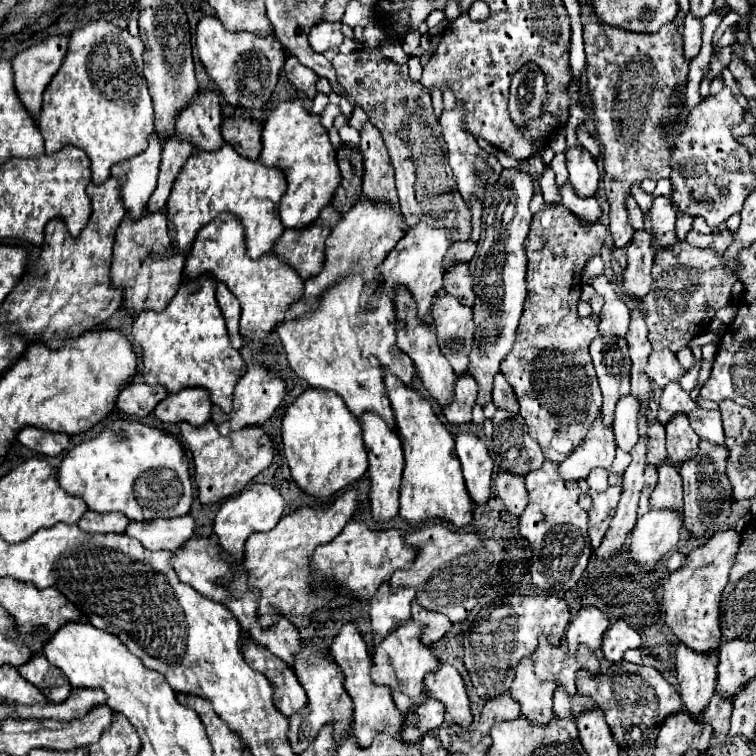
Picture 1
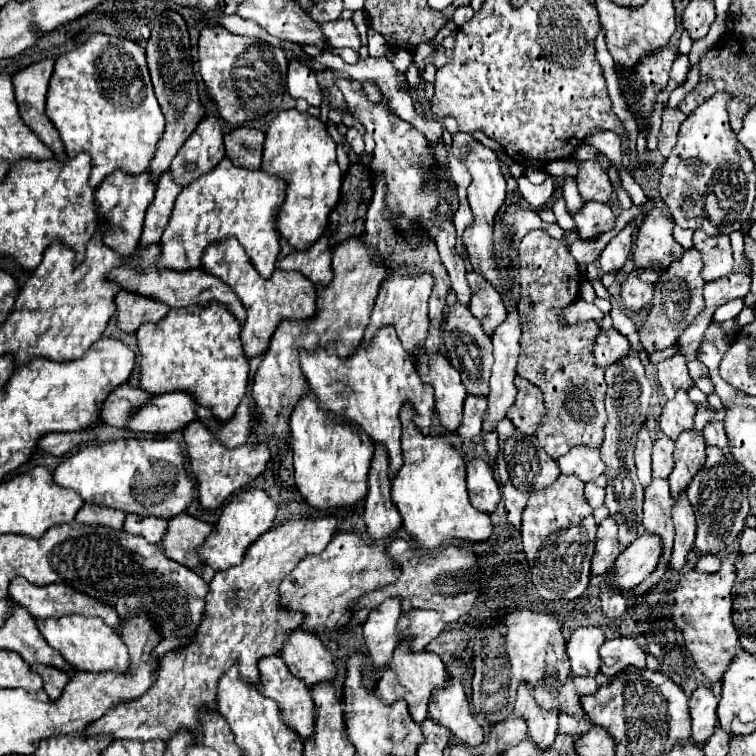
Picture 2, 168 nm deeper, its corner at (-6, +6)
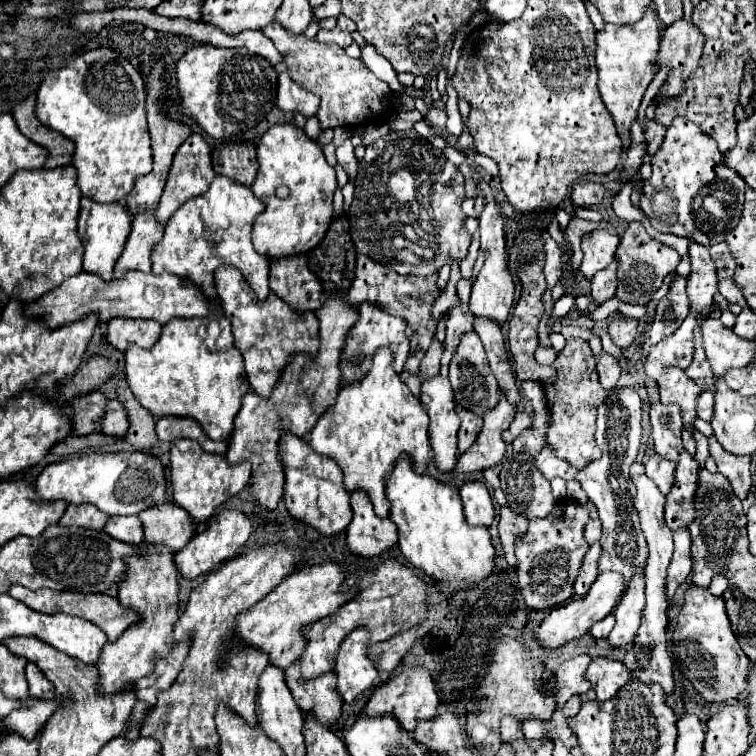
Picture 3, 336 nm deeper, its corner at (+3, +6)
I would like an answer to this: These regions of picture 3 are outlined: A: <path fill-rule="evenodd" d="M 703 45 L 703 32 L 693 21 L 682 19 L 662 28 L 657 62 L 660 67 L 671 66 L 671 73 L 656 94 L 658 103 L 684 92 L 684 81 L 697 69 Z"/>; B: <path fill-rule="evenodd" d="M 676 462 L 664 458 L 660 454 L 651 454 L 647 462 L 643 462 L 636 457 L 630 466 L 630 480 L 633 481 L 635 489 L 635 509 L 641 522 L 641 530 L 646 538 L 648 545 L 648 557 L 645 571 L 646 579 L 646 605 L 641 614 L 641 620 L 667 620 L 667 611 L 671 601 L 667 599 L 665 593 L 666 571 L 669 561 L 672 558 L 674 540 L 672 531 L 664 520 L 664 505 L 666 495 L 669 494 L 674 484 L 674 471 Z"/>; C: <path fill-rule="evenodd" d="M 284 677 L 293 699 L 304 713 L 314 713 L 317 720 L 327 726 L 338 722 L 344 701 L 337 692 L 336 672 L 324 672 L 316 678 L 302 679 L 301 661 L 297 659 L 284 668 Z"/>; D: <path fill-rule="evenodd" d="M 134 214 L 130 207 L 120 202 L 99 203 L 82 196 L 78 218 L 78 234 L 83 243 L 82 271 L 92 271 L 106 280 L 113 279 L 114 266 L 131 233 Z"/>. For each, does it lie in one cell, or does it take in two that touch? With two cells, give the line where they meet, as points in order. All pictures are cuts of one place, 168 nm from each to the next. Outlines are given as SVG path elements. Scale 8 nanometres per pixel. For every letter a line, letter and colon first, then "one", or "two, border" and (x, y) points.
A: one
B: two, border (644, 465), (644, 473), (665, 495)
C: one
D: one

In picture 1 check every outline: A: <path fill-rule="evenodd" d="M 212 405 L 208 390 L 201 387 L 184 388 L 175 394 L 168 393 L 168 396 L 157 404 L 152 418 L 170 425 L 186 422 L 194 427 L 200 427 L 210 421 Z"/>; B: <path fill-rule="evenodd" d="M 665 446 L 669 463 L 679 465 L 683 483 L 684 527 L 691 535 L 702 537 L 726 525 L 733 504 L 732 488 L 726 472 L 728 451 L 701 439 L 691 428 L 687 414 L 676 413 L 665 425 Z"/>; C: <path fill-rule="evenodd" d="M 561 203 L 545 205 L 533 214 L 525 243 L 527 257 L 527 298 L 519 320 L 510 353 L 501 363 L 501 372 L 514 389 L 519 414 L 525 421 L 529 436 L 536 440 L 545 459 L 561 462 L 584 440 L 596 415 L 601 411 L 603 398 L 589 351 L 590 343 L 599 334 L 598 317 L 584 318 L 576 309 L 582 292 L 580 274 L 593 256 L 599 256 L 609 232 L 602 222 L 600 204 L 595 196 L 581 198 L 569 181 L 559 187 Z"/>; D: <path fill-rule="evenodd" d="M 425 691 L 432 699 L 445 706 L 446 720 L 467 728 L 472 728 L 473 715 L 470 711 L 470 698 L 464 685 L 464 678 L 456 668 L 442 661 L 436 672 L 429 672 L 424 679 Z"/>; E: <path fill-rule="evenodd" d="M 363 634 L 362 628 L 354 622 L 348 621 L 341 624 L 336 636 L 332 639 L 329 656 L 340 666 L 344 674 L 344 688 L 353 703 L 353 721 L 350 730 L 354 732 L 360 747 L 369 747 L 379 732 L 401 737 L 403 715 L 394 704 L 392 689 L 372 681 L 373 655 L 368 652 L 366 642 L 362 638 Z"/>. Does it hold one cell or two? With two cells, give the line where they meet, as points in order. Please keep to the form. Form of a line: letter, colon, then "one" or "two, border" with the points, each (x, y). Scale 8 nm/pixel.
A: one
B: two, border (700, 438), (698, 450), (695, 454), (679, 465)
C: two, border (561, 202), (583, 222), (593, 222), (600, 218)
D: one
E: one

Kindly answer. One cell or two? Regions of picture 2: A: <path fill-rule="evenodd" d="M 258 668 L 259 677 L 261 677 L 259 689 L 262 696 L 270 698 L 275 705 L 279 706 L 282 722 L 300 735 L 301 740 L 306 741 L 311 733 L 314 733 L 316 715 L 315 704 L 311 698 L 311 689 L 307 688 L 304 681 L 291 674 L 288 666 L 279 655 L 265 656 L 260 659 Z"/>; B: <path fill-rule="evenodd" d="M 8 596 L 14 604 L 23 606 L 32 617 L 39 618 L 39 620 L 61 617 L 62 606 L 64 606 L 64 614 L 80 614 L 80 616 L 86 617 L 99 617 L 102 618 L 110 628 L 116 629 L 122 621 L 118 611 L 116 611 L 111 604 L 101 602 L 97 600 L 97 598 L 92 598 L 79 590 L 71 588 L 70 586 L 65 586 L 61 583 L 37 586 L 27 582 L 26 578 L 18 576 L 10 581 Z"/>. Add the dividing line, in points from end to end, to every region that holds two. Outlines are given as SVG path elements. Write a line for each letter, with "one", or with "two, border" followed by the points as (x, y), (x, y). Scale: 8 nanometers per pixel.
A: one
B: one

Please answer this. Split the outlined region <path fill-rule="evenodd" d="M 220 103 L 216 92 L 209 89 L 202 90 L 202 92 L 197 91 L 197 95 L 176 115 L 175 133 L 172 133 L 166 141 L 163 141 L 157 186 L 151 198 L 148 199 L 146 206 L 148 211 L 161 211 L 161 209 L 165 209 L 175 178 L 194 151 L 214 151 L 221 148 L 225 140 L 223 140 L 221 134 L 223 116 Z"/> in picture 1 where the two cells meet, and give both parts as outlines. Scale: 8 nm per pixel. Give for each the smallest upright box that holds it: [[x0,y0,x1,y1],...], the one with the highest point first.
[[175,90,223,151],[146,133,194,211]]

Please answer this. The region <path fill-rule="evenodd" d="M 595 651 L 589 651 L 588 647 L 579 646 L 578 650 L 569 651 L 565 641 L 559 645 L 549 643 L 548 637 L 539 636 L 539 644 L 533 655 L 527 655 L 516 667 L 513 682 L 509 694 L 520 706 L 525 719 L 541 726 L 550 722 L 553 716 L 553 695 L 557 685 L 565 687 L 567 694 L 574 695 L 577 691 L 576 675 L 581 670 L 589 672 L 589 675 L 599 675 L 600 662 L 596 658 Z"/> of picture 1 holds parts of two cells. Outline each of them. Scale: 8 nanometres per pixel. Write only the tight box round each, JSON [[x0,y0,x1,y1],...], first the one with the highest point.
[[533,635,600,695],[509,655,557,726]]

